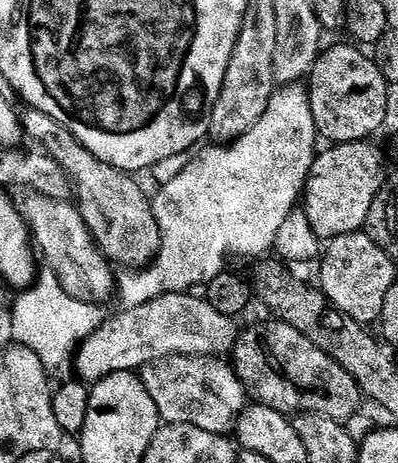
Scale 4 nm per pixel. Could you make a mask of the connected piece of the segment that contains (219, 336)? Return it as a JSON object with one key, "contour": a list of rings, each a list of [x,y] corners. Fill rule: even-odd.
{"contour":[[[167,292],[158,296],[156,300],[150,300],[144,304],[128,307],[127,312],[120,316],[106,319],[99,325],[94,334],[87,337],[77,349],[73,365],[79,371],[78,379],[83,382],[94,382],[104,380],[109,374],[118,372],[135,372],[147,363],[155,359],[163,359],[166,356],[213,356],[223,358],[226,354],[234,353],[235,343],[239,341],[241,331],[240,325],[234,316],[226,316],[215,310],[210,302],[199,294],[188,294],[185,292]]]}

